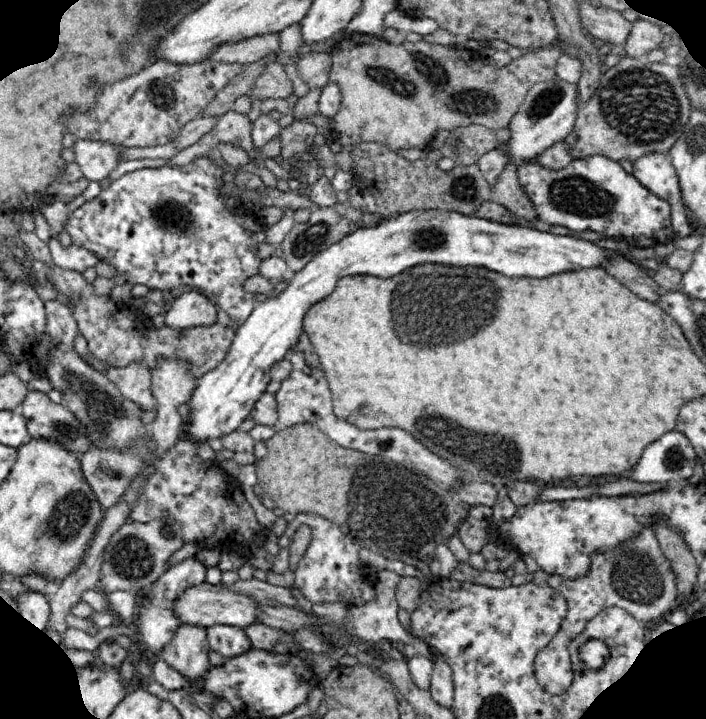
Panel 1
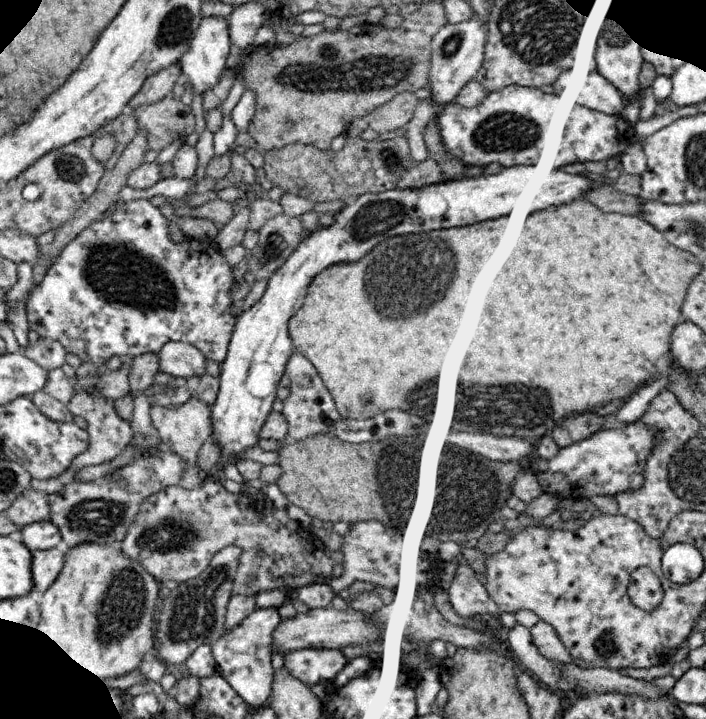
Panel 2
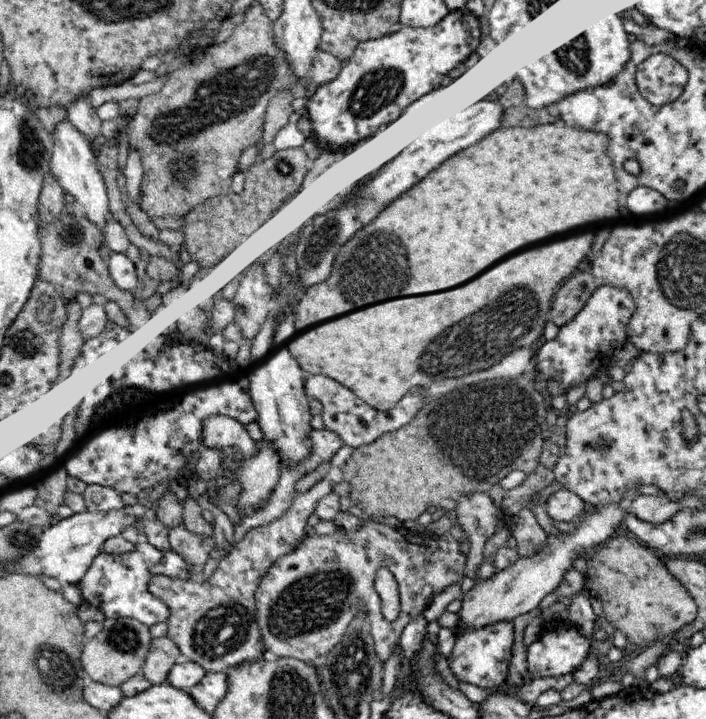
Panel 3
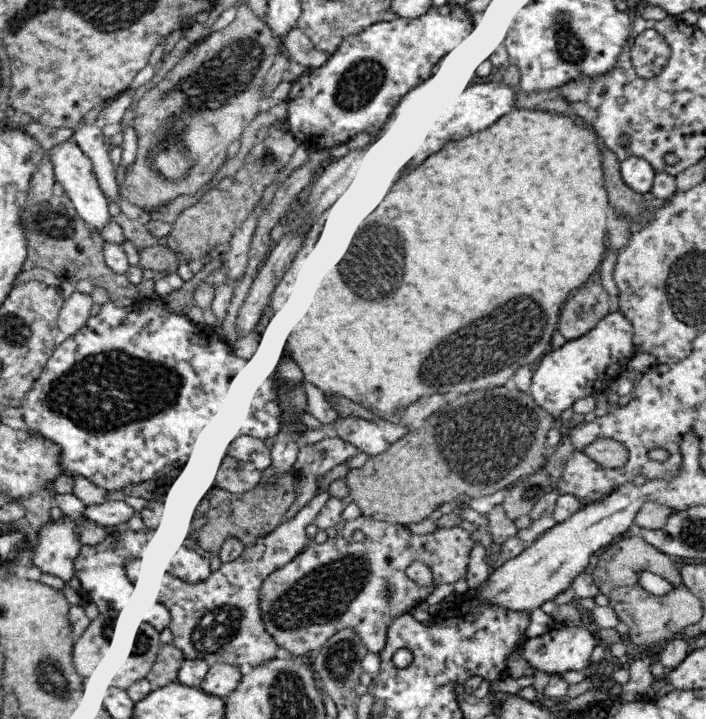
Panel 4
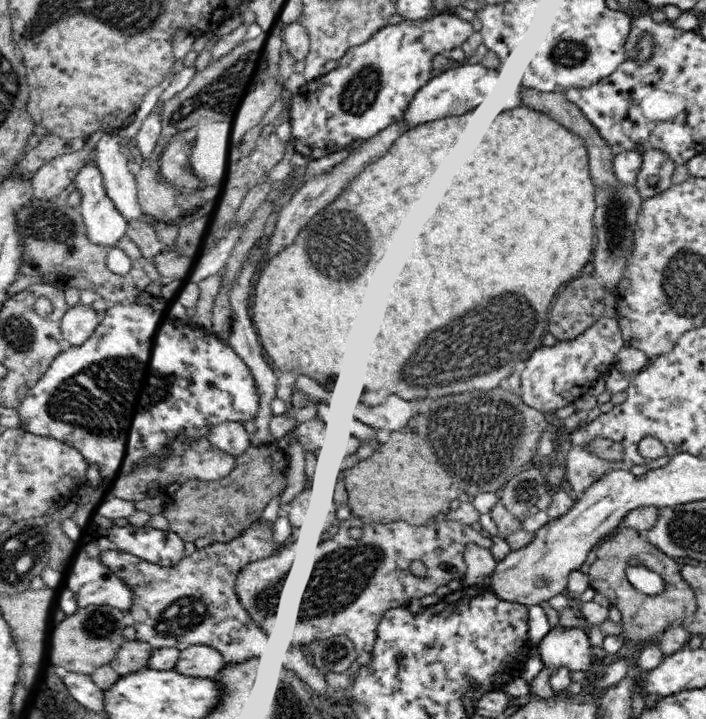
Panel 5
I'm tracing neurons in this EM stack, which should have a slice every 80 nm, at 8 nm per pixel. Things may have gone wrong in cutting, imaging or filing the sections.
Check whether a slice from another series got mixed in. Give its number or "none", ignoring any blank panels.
none

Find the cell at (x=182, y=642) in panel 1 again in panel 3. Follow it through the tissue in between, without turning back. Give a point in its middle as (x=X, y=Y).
(x=505, y=718)

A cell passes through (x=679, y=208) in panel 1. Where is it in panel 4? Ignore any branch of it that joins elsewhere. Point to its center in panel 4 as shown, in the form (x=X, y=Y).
(x=411, y=2)

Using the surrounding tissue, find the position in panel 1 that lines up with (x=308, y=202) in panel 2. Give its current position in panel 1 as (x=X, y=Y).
(x=366, y=201)

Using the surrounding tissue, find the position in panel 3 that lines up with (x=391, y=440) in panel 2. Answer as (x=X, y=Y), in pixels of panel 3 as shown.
(x=434, y=407)

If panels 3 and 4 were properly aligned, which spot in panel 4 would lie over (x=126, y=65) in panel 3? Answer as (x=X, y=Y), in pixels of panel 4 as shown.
(x=124, y=73)

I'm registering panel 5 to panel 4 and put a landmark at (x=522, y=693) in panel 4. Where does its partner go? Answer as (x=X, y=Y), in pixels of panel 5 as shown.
(x=519, y=692)

